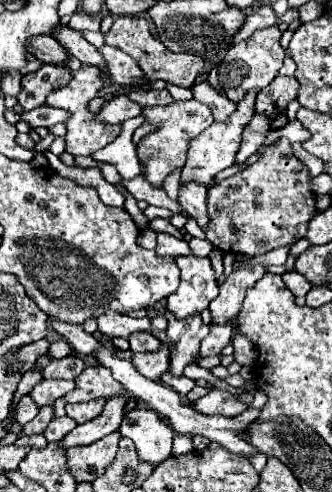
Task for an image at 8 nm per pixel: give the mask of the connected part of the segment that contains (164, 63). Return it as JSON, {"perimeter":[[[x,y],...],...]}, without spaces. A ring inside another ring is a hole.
{"perimeter":[[[119,16],[113,22],[113,26],[111,26],[111,30],[107,32],[105,38],[107,38],[105,40],[107,44],[113,44],[115,48],[121,48],[129,56],[133,56],[139,62],[139,66],[145,72],[145,78],[149,82],[163,80],[163,82],[169,82],[169,84],[175,84],[175,86],[181,86],[181,88],[191,88],[195,84],[197,76],[203,70],[203,60],[199,56],[193,56],[193,54],[175,54],[167,46],[163,46],[159,40],[155,40],[145,18]]]}

